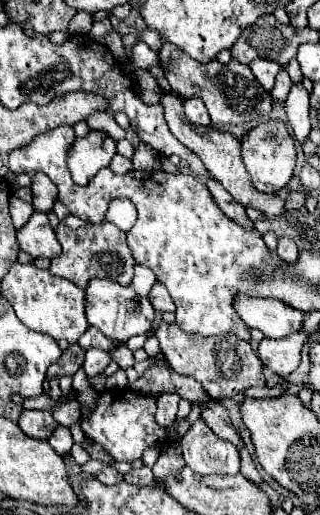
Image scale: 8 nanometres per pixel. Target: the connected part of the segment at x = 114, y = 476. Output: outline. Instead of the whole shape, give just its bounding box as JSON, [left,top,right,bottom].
[95,465,121,485]

